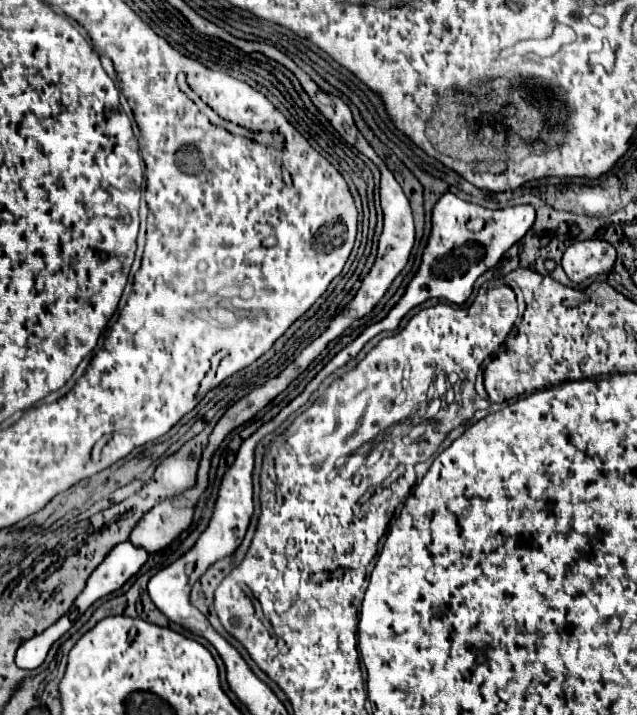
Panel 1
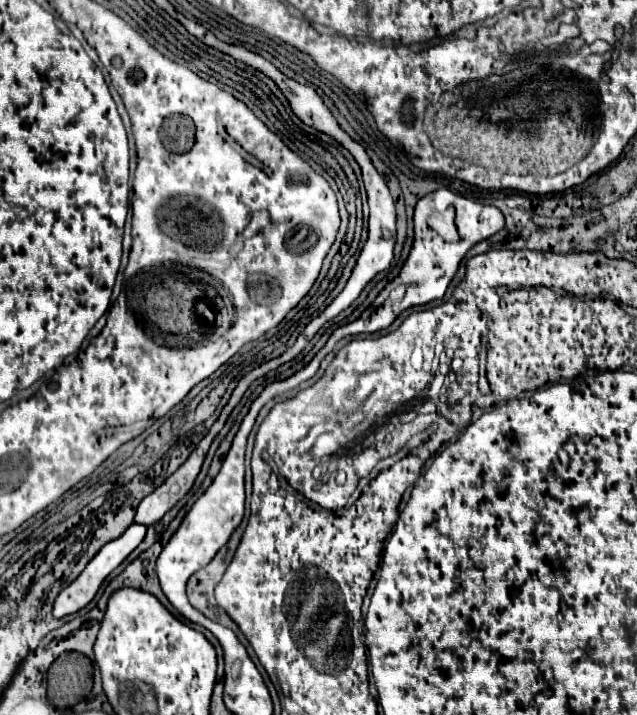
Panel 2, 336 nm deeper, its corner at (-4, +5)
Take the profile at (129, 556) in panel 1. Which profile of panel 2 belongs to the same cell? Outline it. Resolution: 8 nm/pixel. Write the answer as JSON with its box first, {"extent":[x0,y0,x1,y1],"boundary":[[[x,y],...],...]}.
{"extent":[54,524,146,618],"boundary":[[[132,524],[120,538],[108,542],[108,546],[102,546],[102,548],[100,548],[100,554],[96,554],[96,556],[88,562],[86,570],[84,570],[70,586],[66,586],[66,588],[60,592],[60,596],[56,598],[56,604],[54,604],[54,616],[56,616],[56,618],[62,618],[62,616],[66,616],[66,614],[74,614],[74,612],[82,610],[82,608],[96,596],[96,592],[98,592],[100,584],[104,582],[104,578],[106,578],[116,566],[120,566],[120,562],[126,560],[126,556],[144,540],[144,534],[146,534],[146,526],[142,526],[142,524]]]}

